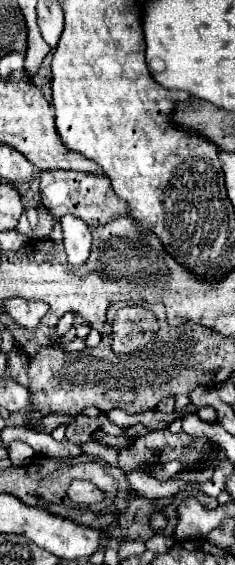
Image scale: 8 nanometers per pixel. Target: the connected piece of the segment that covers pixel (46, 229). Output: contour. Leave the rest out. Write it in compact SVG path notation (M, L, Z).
M40 206L40 208L38 208L38 226L32 228L26 236L28 236L28 238L36 238L36 240L48 240L50 234L52 234L54 224L56 224L54 216L52 216L44 206Z

